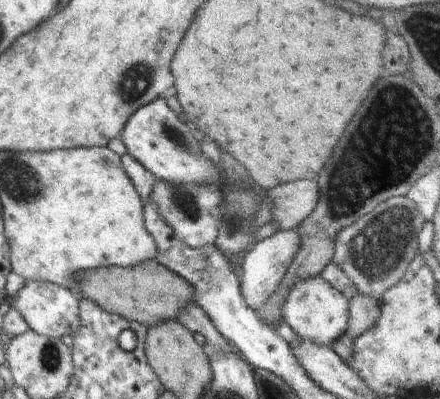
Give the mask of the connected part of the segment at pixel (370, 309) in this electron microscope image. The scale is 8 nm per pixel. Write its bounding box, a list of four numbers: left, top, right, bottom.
[345,292,381,338]

